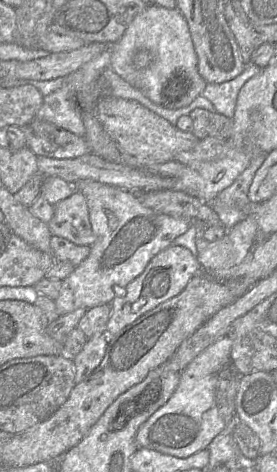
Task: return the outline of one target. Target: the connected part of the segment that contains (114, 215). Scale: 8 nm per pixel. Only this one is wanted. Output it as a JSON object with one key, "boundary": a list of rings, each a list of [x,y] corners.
{"boundary":[[[82,180],[75,184],[77,190],[84,195],[87,201],[89,220],[96,241],[90,247],[89,256],[62,281],[60,294],[54,301],[59,316],[78,308],[88,310],[95,306],[110,304],[131,281],[144,271],[156,254],[169,247],[173,240],[184,234],[192,224],[187,219],[158,213],[144,206],[137,196],[138,192],[130,192],[94,180]]]}

